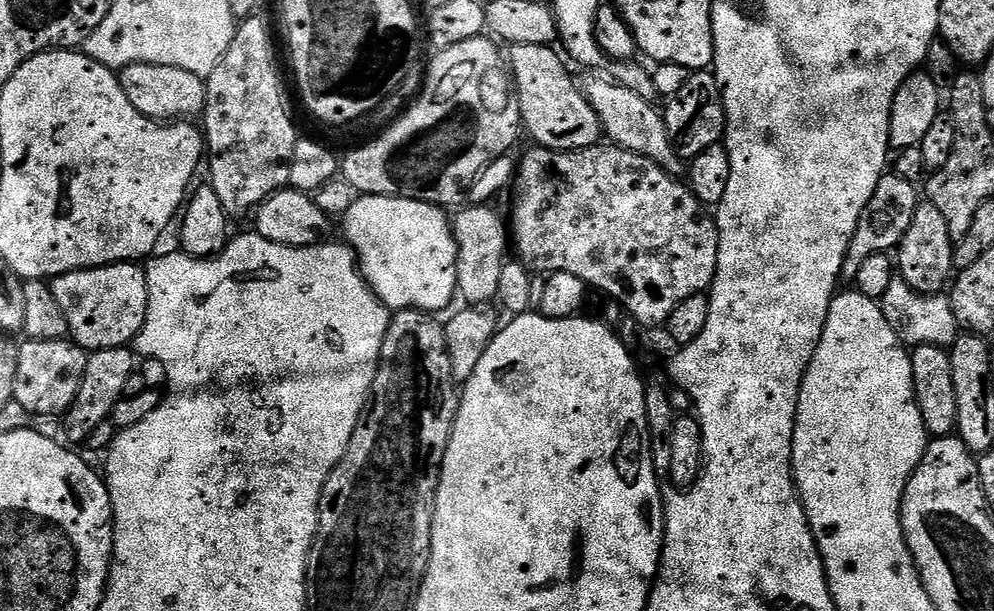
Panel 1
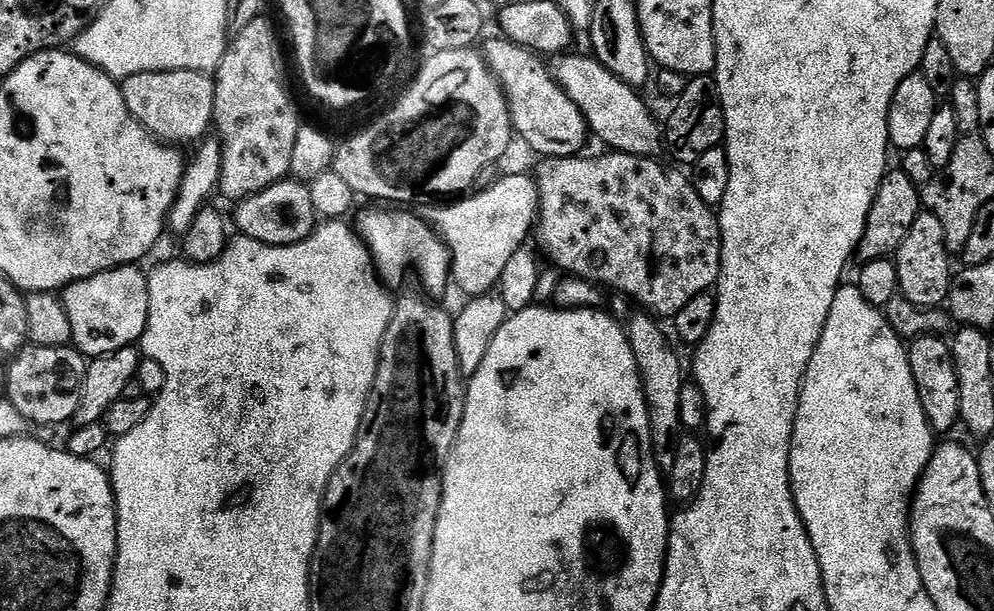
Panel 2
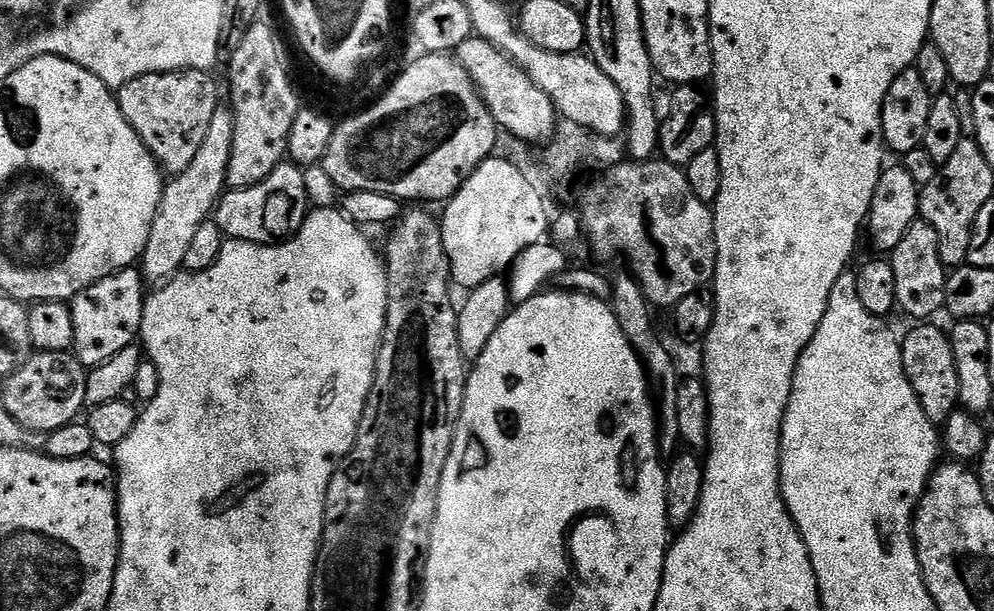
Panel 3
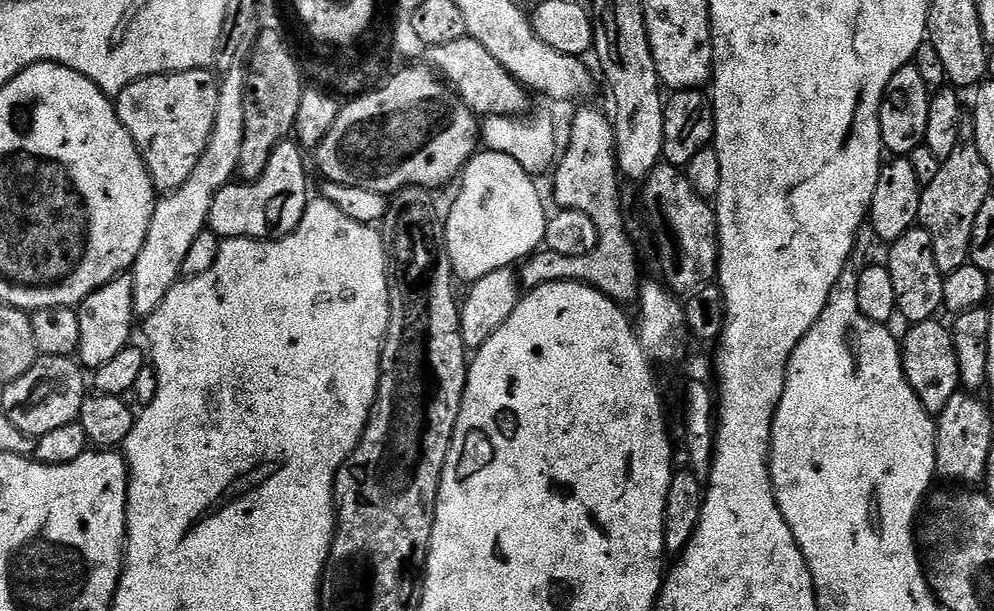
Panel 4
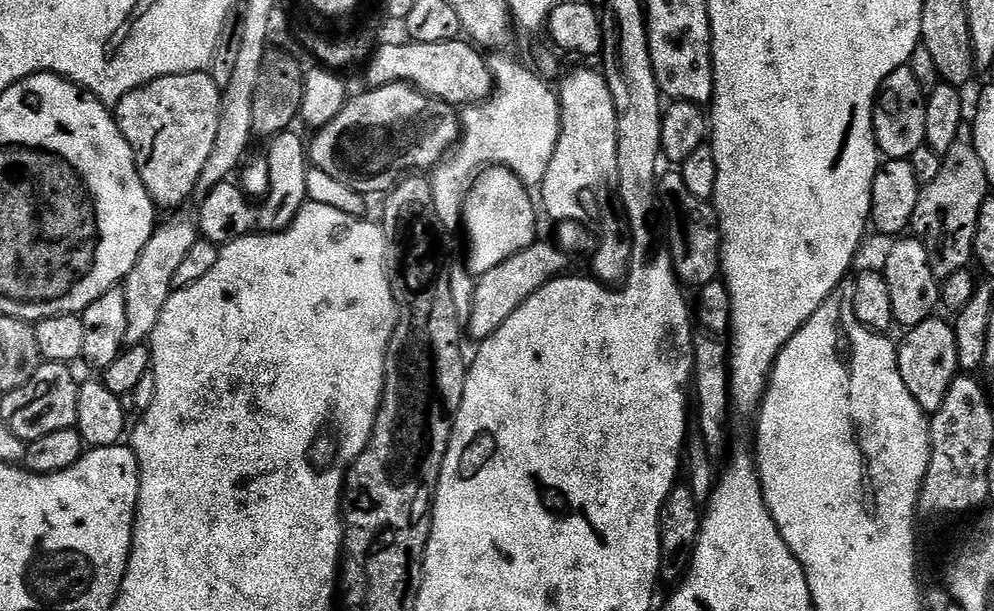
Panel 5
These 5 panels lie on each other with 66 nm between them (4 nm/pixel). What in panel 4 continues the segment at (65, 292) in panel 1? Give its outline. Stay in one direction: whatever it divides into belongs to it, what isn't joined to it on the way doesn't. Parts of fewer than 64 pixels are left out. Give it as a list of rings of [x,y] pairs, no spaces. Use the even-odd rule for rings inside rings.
[[[117,274],[110,282],[94,290],[94,294],[90,294],[90,298],[86,298],[78,306],[79,363],[88,370],[106,366],[106,362],[112,361],[122,349],[129,347],[132,322],[136,322],[137,318],[132,305],[131,275]]]

